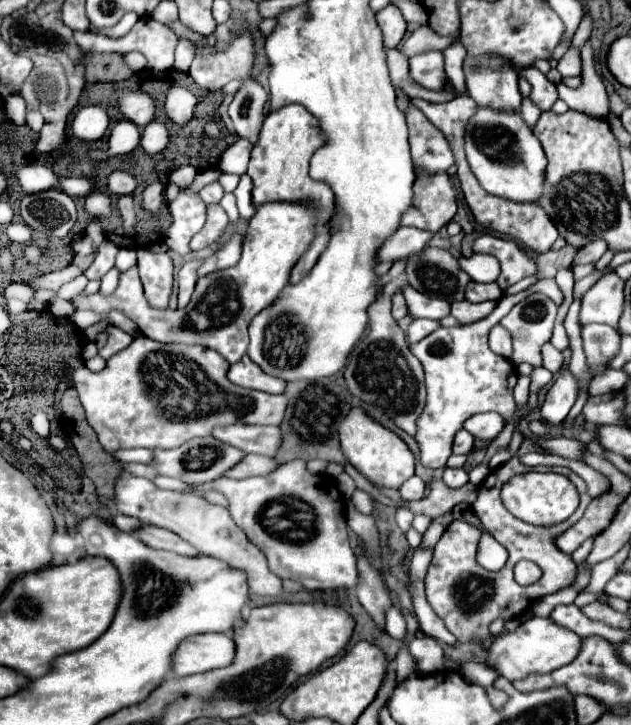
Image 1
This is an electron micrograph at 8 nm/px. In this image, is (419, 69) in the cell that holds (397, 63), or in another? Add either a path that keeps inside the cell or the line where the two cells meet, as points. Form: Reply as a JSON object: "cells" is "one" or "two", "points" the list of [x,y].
{"cells":"two","points":[[409,58],[409,74],[410,77],[418,85],[421,85],[426,89],[437,92],[442,92],[445,88],[448,88]]}

